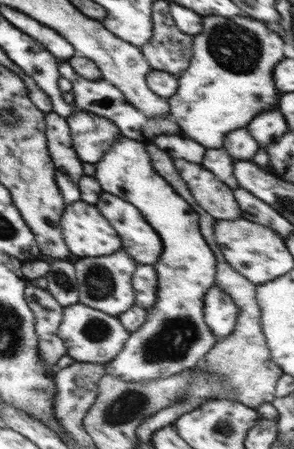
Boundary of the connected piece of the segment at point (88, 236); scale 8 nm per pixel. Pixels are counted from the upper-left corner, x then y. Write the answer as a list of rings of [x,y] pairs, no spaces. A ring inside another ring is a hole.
[[[76,201],[66,207],[62,215],[64,241],[76,257],[100,257],[112,255],[122,249],[120,237],[112,225],[98,213],[94,205]]]

